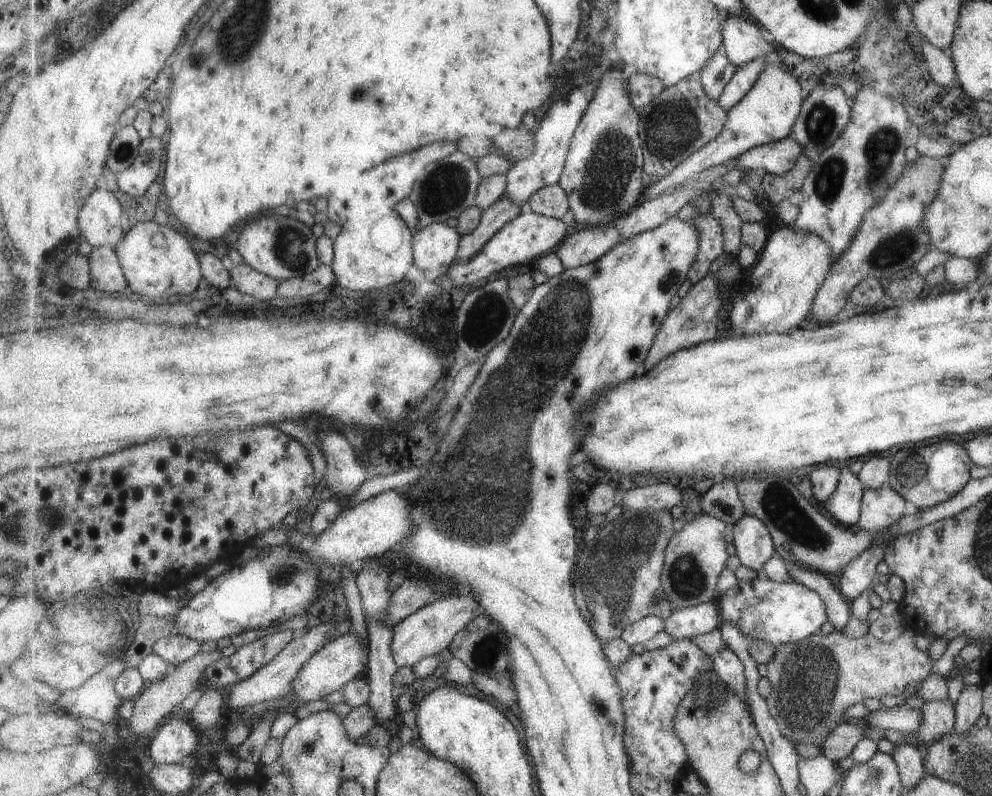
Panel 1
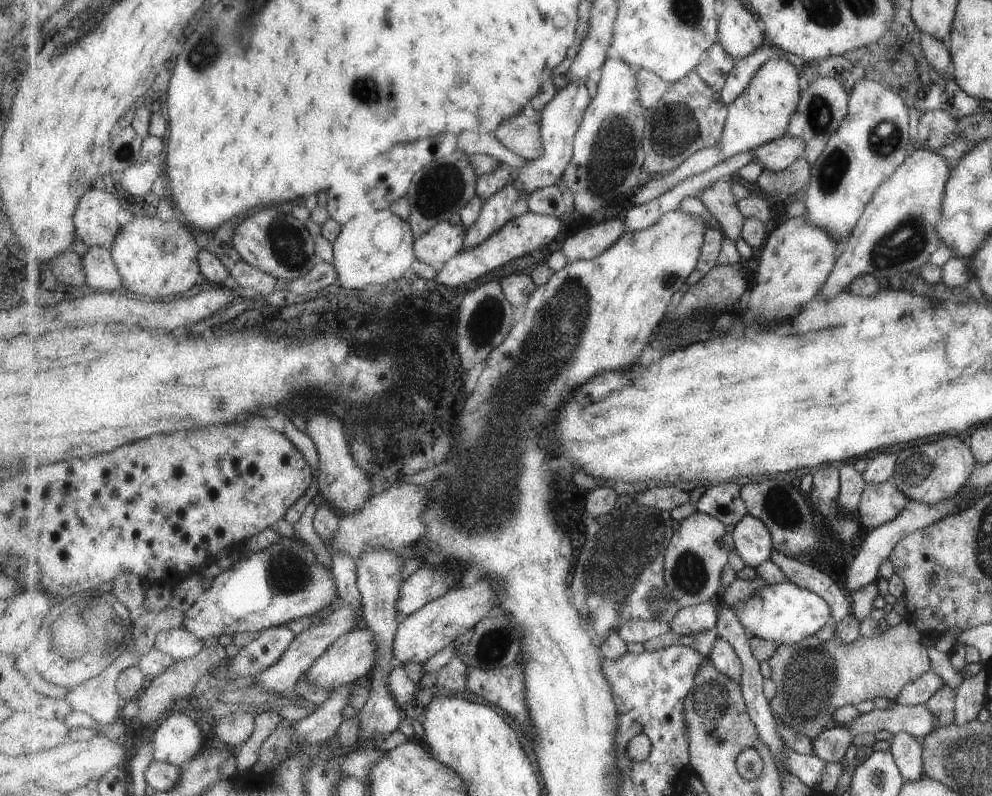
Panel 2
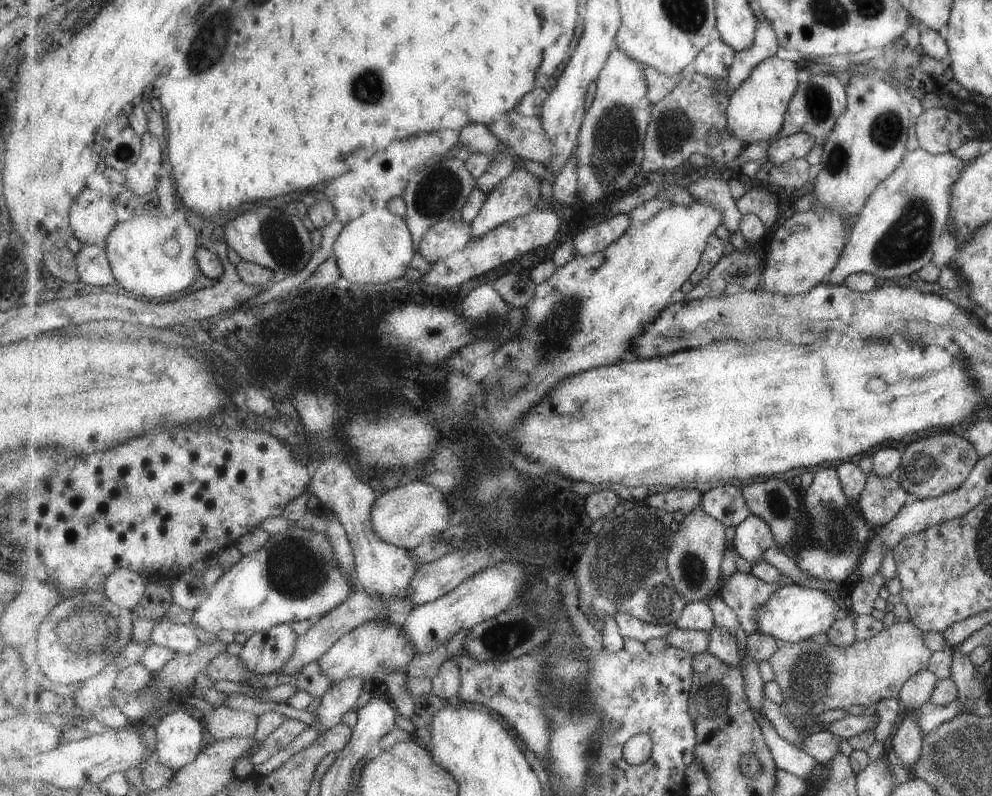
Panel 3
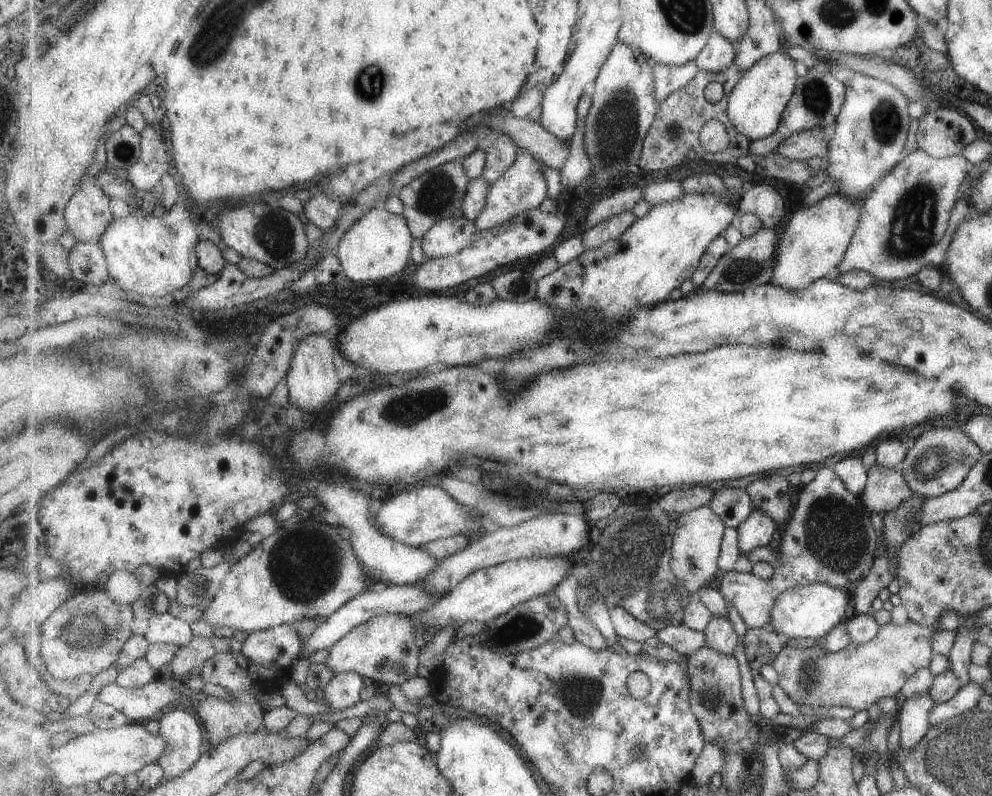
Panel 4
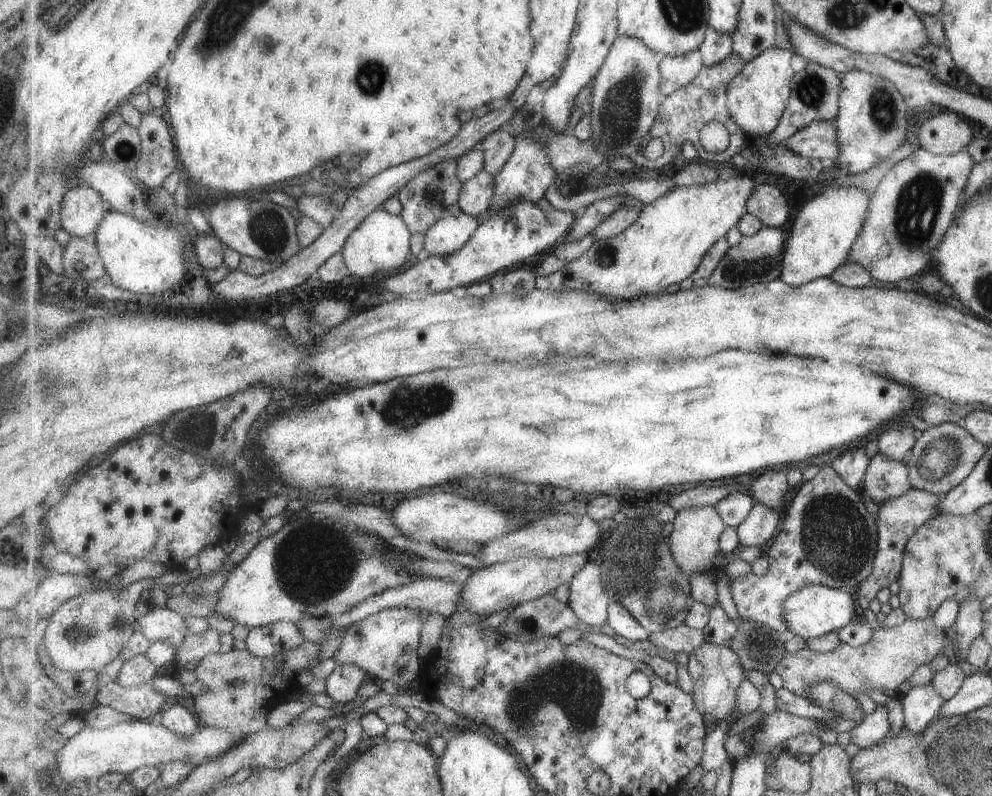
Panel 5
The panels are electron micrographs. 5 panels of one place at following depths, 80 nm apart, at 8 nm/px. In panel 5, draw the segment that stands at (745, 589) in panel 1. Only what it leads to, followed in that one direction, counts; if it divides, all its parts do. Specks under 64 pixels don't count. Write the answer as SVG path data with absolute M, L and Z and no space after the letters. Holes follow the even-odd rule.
M809 585L794 592L785 601L784 615L789 630L805 640L812 639L841 629L849 623L849 620L853 620L855 602L849 596L849 592L843 592L843 589L832 589L825 585Z

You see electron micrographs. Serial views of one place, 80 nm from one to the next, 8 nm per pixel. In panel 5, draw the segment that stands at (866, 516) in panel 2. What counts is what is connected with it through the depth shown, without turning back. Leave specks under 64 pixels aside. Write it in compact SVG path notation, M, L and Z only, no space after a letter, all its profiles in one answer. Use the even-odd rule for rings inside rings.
M879 452L869 459L861 489L877 506L880 502L905 494L910 488L909 474L904 460L892 461L882 457Z

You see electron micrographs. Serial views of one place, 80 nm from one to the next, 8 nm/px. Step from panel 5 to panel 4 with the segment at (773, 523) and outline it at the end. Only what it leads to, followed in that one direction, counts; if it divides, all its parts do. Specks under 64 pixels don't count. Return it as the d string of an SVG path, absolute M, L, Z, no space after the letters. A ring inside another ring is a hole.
M755 508L751 516L737 528L743 555L759 547L769 546L777 532L777 521L763 509Z

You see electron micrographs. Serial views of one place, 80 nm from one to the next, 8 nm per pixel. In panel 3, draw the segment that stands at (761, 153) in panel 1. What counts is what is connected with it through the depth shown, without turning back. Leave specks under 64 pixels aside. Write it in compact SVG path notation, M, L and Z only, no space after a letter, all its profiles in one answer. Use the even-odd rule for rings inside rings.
M806 132L780 138L768 149L768 160L778 165L795 159L807 159L818 144L815 136Z

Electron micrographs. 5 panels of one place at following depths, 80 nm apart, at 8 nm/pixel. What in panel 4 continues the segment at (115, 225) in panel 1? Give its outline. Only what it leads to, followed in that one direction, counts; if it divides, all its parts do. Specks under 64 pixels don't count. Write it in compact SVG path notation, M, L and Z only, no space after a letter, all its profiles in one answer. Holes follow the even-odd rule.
M90 182L81 185L66 206L68 230L76 241L99 242L114 218L107 194Z

